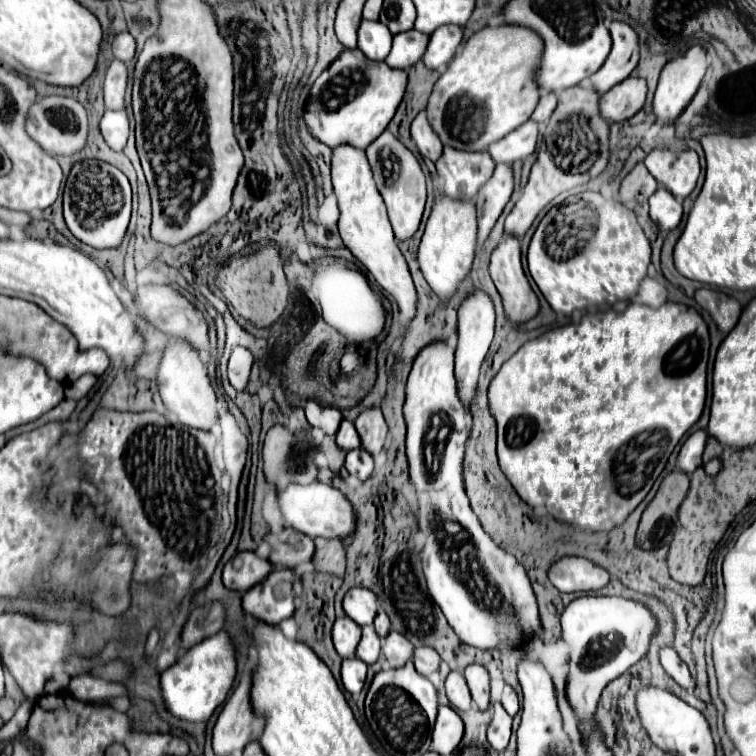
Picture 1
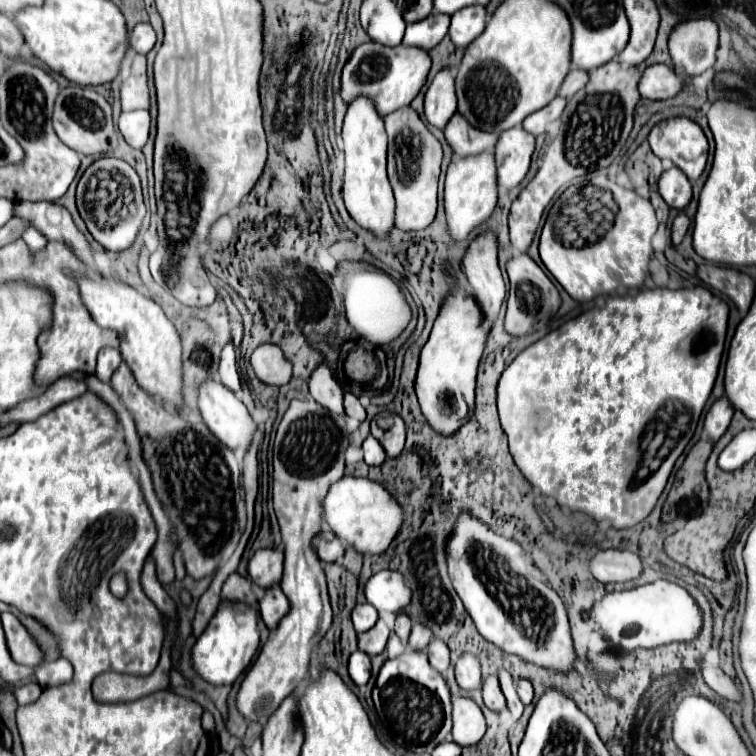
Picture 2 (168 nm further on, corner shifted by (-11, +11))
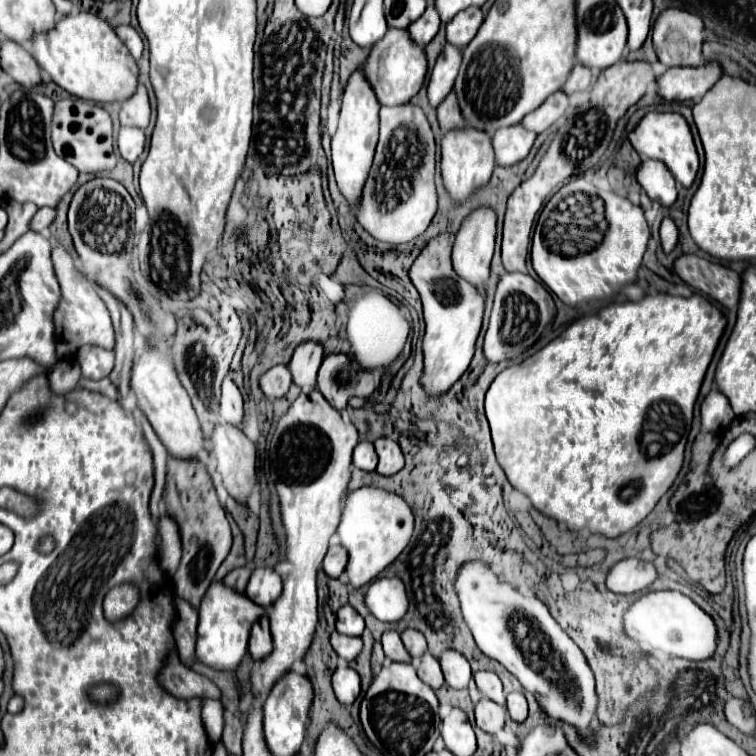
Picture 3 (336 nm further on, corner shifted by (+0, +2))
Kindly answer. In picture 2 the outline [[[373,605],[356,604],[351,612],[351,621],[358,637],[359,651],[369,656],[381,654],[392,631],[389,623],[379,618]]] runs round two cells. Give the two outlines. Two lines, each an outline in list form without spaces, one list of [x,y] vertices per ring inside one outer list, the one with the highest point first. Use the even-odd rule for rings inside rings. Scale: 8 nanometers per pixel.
[[[368,602],[361,605],[356,604],[351,612],[351,621],[356,634],[366,633],[366,631],[372,629],[379,619],[378,615],[375,607]]]
[[[383,618],[377,619],[374,627],[366,633],[357,634],[359,651],[368,653],[369,656],[381,654],[386,647],[389,635],[392,631],[389,623]]]

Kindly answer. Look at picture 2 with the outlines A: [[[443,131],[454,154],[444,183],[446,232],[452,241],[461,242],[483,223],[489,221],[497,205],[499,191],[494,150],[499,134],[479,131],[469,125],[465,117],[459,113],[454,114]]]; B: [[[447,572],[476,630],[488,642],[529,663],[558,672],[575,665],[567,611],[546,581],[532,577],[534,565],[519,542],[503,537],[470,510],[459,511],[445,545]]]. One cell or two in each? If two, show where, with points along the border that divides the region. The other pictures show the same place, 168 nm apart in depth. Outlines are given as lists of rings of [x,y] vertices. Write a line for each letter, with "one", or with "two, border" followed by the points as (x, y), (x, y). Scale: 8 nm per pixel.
A: two, border (493, 152), (484, 151), (465, 157), (454, 155)
B: one

